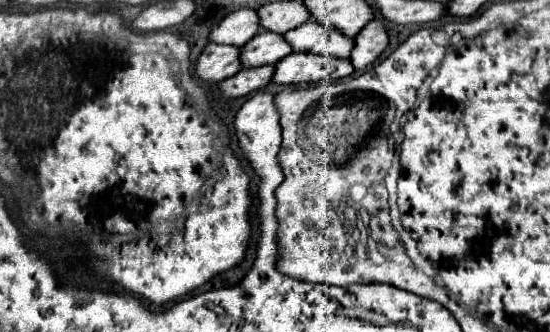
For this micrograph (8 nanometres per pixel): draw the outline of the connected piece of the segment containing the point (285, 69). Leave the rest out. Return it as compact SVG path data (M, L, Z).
M291 53L275 65L273 81L281 85L327 83L349 77L353 71L349 59L333 59L317 53Z

